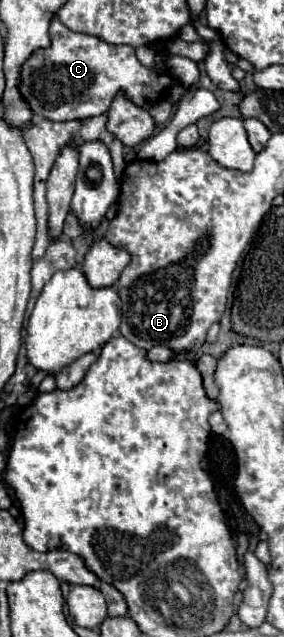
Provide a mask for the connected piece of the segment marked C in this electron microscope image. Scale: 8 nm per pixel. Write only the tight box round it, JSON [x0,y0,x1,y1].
[20,17,178,121]

